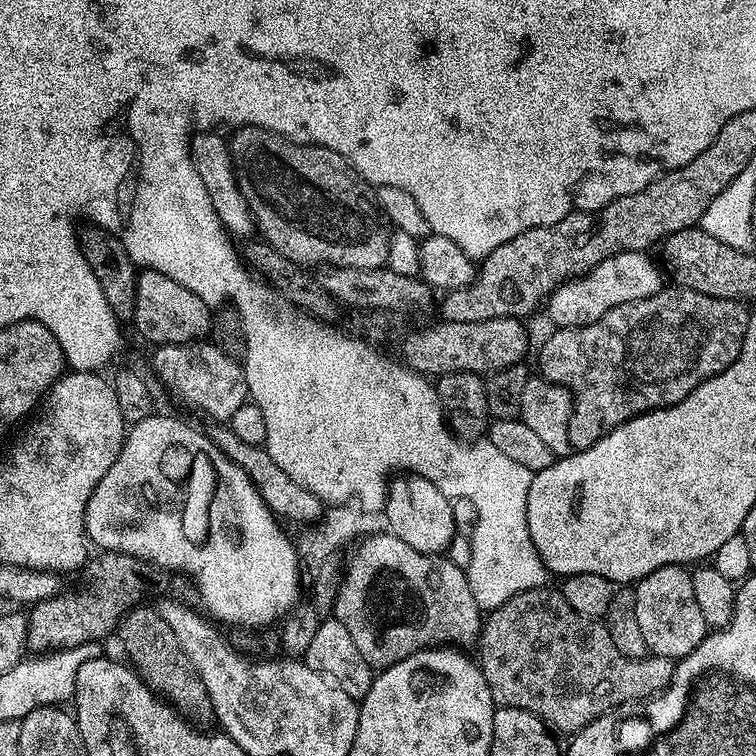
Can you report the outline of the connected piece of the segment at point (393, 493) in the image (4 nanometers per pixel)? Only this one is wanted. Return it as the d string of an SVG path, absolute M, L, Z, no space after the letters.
M400 474L387 485L382 516L388 519L387 531L402 538L406 546L414 546L414 550L419 552L440 554L456 536L456 516L452 513L452 504L453 501L442 494L434 482L415 474Z

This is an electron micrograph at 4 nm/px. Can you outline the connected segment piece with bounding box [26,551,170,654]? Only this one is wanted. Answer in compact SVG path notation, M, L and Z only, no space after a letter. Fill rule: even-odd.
M101 551L96 555L86 564L86 572L92 575L92 592L84 592L81 596L51 596L48 600L31 605L27 613L26 648L29 653L43 654L61 648L73 648L79 644L103 641L103 636L108 636L111 632L113 635L117 631L120 620L128 611L148 600L147 596L160 598L169 591L169 573L157 564L125 552Z

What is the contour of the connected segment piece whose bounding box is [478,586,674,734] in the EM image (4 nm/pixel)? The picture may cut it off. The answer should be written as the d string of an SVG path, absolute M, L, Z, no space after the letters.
M550 587L514 594L508 601L489 611L483 621L478 637L478 663L490 686L493 704L532 712L549 729L557 733L575 734L613 708L647 701L671 684L673 661L651 654L643 660L626 658L626 654L614 646L614 638L610 638L607 627L599 619L578 614L578 610L566 602L563 591L556 589L555 592Z

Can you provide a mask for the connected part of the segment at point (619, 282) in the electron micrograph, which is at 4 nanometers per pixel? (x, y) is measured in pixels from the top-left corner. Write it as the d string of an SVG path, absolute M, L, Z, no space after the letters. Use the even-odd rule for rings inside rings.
M647 251L619 252L594 266L581 276L574 276L559 284L546 298L548 316L556 328L577 328L590 322L598 322L602 314L606 314L614 306L622 306L626 302L638 302L642 298L650 298L661 291L666 284L666 276L661 265L648 257Z

